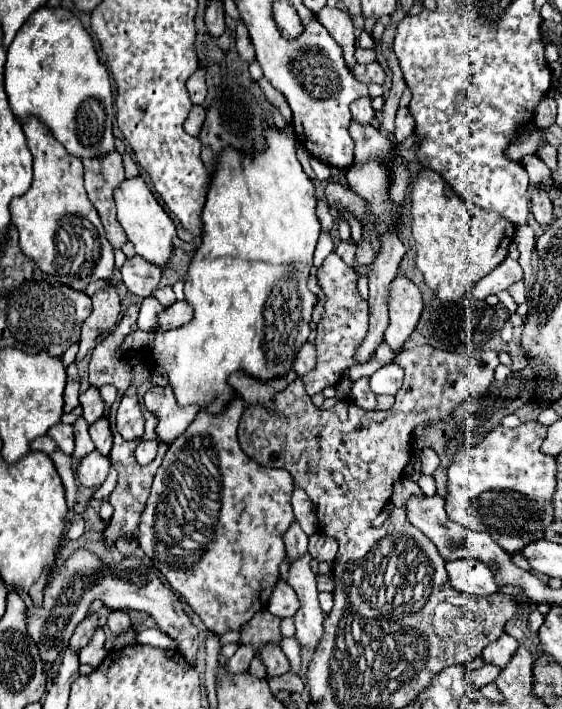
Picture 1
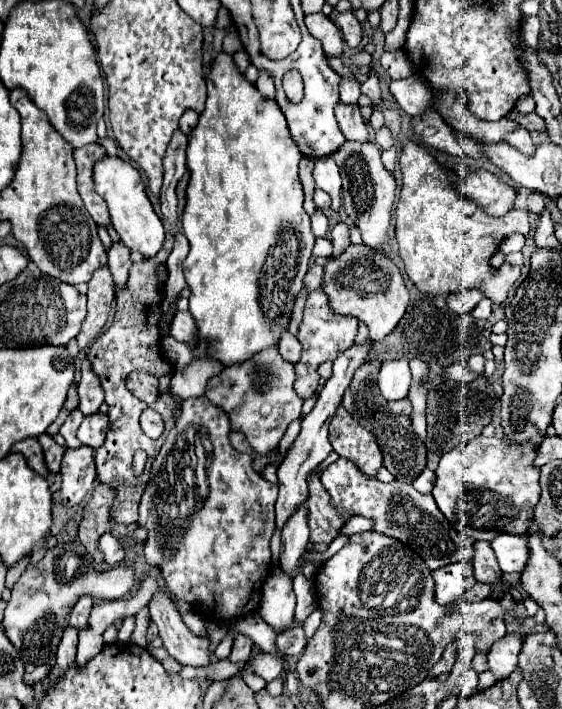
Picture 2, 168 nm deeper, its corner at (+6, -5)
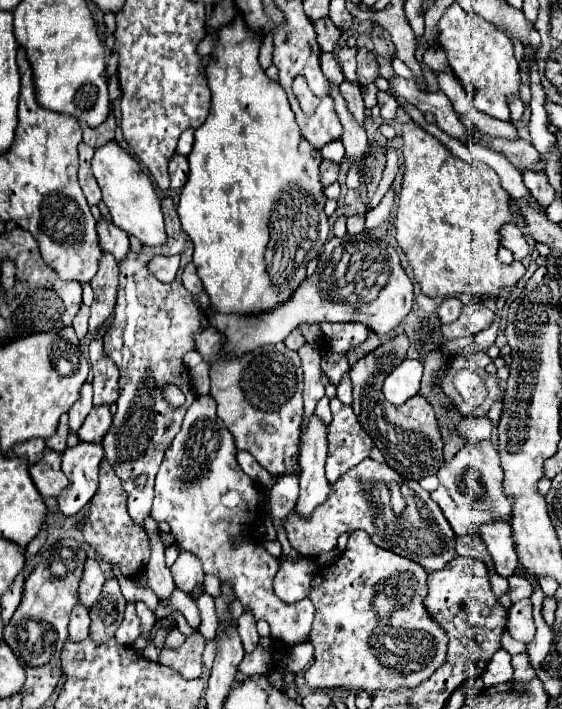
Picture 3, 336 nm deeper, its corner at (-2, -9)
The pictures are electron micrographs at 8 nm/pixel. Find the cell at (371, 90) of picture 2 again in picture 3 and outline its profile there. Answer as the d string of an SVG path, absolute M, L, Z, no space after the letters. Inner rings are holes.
M379 91L377 101L379 101L379 107L381 107L381 117L387 119L387 121L395 119L395 113L397 113L397 107L399 107L395 97L391 93L387 93L387 91Z

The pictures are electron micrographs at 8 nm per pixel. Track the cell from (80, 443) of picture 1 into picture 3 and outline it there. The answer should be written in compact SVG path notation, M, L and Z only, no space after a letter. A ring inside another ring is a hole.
M85 383L81 387L79 401L69 409L69 427L73 433L77 433L81 429L81 425L87 419L87 415L91 413L91 409L93 409L93 389L91 389L91 383Z

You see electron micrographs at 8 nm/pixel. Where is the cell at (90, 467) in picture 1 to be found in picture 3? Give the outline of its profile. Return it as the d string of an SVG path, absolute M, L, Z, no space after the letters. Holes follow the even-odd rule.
M79 441L77 447L65 449L61 467L69 479L69 485L57 497L63 515L75 515L91 501L91 497L97 491L97 475L101 461L103 461L101 443Z

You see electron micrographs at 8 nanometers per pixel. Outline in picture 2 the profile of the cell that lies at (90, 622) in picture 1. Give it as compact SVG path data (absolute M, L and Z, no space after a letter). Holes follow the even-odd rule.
M81 595L81 597L79 597L79 601L75 603L75 607L71 609L69 623L71 623L73 627L81 629L81 627L87 623L87 617L89 617L91 605L93 605L93 597L91 597L91 595Z

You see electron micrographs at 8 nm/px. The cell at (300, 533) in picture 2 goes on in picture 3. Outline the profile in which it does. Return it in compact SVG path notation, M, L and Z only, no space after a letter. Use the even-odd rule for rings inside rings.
M313 415L307 431L303 433L303 445L299 451L301 493L295 505L295 513L303 519L309 519L331 493L331 483L325 477L325 455L327 431L323 431L323 421Z

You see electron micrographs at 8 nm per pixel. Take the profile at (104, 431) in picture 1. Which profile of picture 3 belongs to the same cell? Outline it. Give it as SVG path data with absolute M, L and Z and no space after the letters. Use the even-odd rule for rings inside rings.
M93 407L91 415L85 419L83 427L79 429L79 439L87 443L101 443L111 425L113 417L109 413L109 407Z

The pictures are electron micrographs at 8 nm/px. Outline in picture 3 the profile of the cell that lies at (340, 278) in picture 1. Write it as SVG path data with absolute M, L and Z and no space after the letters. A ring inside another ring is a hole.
M319 323L319 327L323 331L323 349L341 355L359 347L369 335L363 323Z

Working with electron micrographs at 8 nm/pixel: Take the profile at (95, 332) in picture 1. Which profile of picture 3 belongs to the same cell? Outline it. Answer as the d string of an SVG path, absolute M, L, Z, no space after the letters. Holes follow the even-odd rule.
M103 253L99 271L91 279L95 299L91 305L89 333L95 333L111 317L115 307L115 295L117 295L117 277L119 277L119 265L115 263L115 259L111 259L111 255Z

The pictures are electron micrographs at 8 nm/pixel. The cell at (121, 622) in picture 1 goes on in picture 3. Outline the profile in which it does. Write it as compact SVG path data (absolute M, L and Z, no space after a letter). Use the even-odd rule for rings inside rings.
M107 579L103 585L99 603L95 603L95 607L91 607L89 611L91 641L99 645L107 643L115 635L117 627L121 625L123 613L125 613L125 599L119 591L119 583L115 579Z

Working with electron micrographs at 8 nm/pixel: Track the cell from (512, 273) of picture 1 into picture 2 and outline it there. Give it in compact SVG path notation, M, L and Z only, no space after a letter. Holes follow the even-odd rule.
M471 289L471 291L463 291L463 293L451 293L451 295L447 297L447 305L449 305L449 309L453 309L455 313L465 315L465 313L469 313L481 299L483 299L483 293Z

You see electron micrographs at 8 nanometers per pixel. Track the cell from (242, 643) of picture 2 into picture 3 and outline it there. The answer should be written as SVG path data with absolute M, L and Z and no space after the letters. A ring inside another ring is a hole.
M247 611L239 617L237 631L241 635L245 653L251 653L257 647L257 643L259 643L259 635L257 635L257 629L255 629L255 619L251 619L251 615L247 615Z

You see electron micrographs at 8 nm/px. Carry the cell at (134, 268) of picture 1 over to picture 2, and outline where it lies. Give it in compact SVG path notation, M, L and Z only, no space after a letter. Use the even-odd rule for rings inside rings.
M123 241L119 243L111 243L109 251L107 251L107 257L109 257L109 269L115 277L115 283L119 287L123 287L123 283L127 281L127 275L129 275L129 269L131 269L131 259L129 259L129 249L123 247Z

